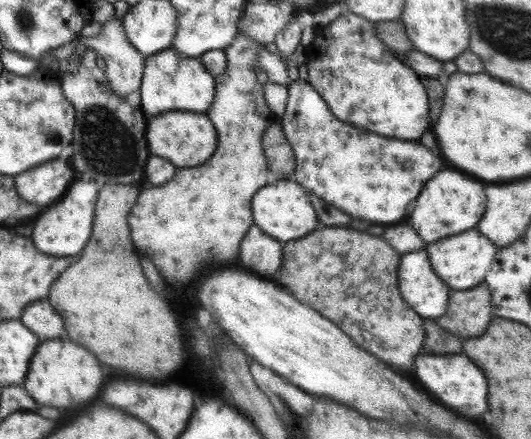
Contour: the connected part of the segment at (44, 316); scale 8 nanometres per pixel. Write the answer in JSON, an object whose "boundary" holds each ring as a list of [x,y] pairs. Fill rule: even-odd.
{"boundary":[[[36,299],[27,303],[21,310],[19,319],[40,342],[56,338],[62,330],[62,320],[47,300]]]}

